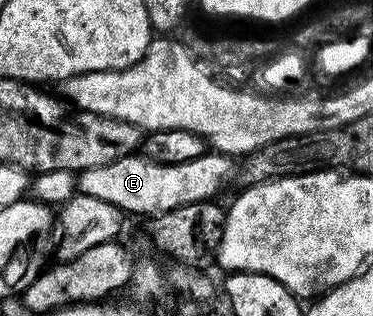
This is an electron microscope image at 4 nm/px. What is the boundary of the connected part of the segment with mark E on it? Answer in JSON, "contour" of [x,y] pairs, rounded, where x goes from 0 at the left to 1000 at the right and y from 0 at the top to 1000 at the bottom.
{"contour":[[[579,478],[552,481],[547,497],[512,503],[501,516],[469,516],[466,522],[429,522],[413,509],[397,509],[383,491],[354,491],[298,513],[292,522],[223,538],[212,547],[212,598],[220,614],[255,630],[282,633],[292,646],[314,649],[338,677],[399,674],[418,680],[445,674],[461,661],[477,661],[493,649],[509,649],[525,636],[558,636],[579,627],[582,608],[614,573],[614,557],[627,557],[630,509],[614,491],[595,491]]]}

